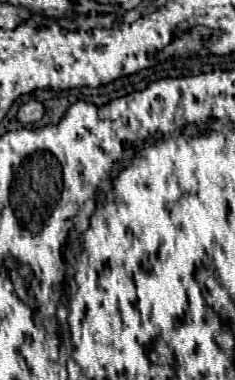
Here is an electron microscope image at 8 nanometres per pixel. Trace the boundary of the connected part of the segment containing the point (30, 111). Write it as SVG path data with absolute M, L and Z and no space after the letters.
M29 101L29 103L25 103L25 105L19 107L17 117L23 123L37 123L43 117L43 105L39 101Z

